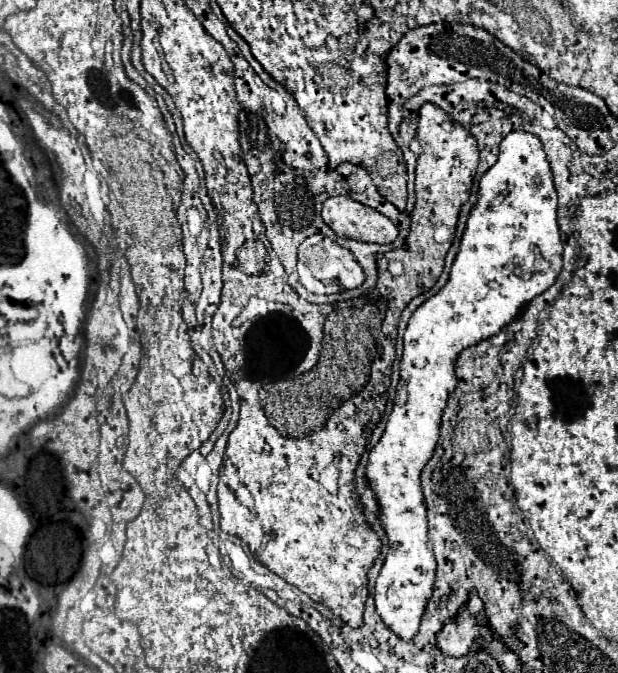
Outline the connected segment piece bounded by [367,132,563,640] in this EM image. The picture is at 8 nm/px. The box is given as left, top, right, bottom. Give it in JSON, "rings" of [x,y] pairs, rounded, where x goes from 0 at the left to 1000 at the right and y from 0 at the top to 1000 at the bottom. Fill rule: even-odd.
{"rings":[[[856,196],[820,199],[811,211],[807,238],[775,267],[775,297],[759,321],[743,377],[730,395],[727,419],[668,464],[652,496],[655,520],[649,532],[649,565],[642,574],[639,603],[617,654],[597,672],[594,689],[594,710],[617,749],[613,770],[629,796],[629,820],[607,865],[607,903],[617,921],[652,951],[665,951],[675,942],[688,897],[697,889],[704,865],[707,838],[701,820],[691,814],[691,752],[681,731],[681,698],[701,678],[701,666],[714,642],[714,618],[723,603],[723,588],[739,574],[733,541],[739,541],[739,529],[752,517],[762,517],[765,511],[801,499],[804,493],[811,493],[811,487],[827,481],[856,446],[879,437],[901,416],[911,395],[911,363],[905,354],[898,315],[901,285],[875,208]],[[859,368],[869,368],[885,389],[879,401],[872,398],[872,392],[859,392],[859,386],[853,389],[853,380],[862,374]]]}

